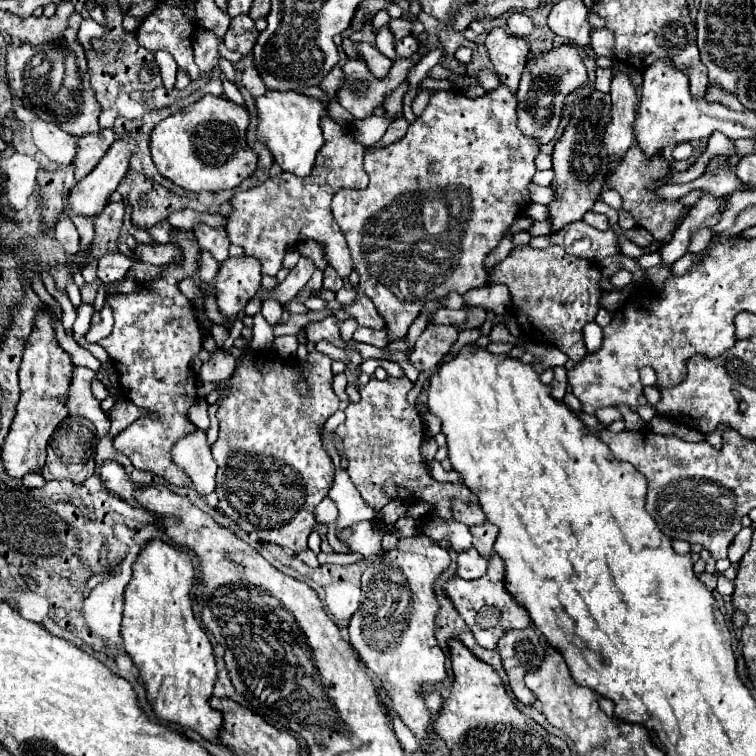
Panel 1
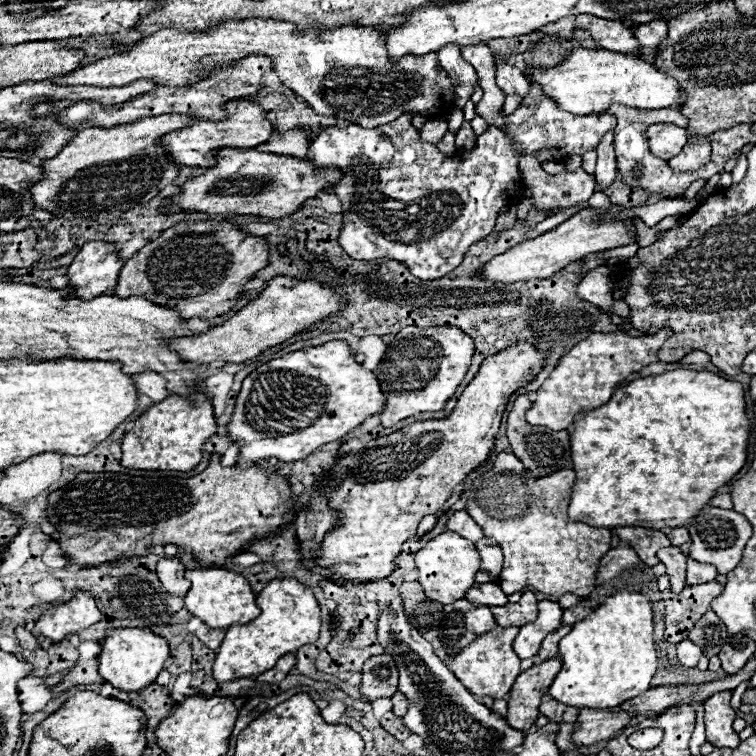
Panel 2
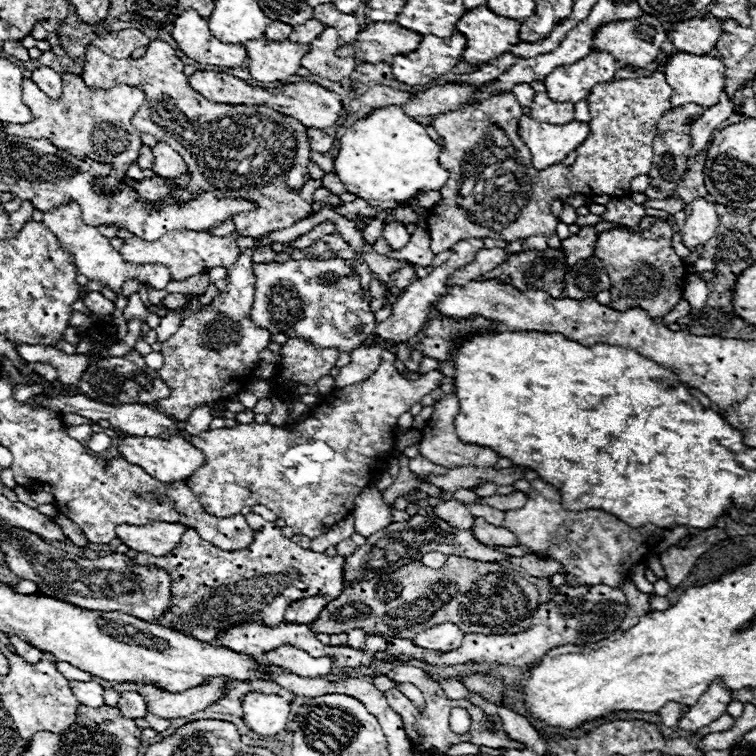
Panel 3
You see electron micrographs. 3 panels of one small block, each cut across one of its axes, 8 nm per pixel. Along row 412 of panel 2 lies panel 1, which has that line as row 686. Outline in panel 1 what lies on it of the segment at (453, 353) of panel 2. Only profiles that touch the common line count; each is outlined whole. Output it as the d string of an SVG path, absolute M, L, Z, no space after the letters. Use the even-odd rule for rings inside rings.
M414 534L398 540L394 550L380 552L364 570L360 608L354 612L348 626L350 644L358 652L360 660L380 680L392 708L424 748L430 746L430 736L426 732L430 724L430 710L416 690L426 682L434 684L446 678L446 656L434 638L438 600L432 586L448 564L448 550L426 534Z

